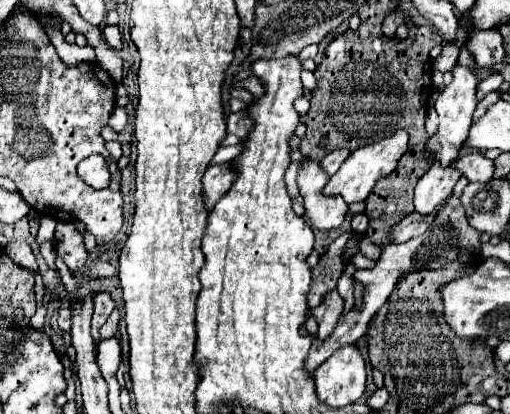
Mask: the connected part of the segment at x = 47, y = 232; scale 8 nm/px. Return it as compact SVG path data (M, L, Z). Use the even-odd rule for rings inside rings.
M42 216L42 220L40 220L40 230L38 230L38 234L36 234L36 244L38 244L38 246L42 246L44 242L48 242L48 240L54 238L54 226L56 226L56 222L54 222L52 218Z

